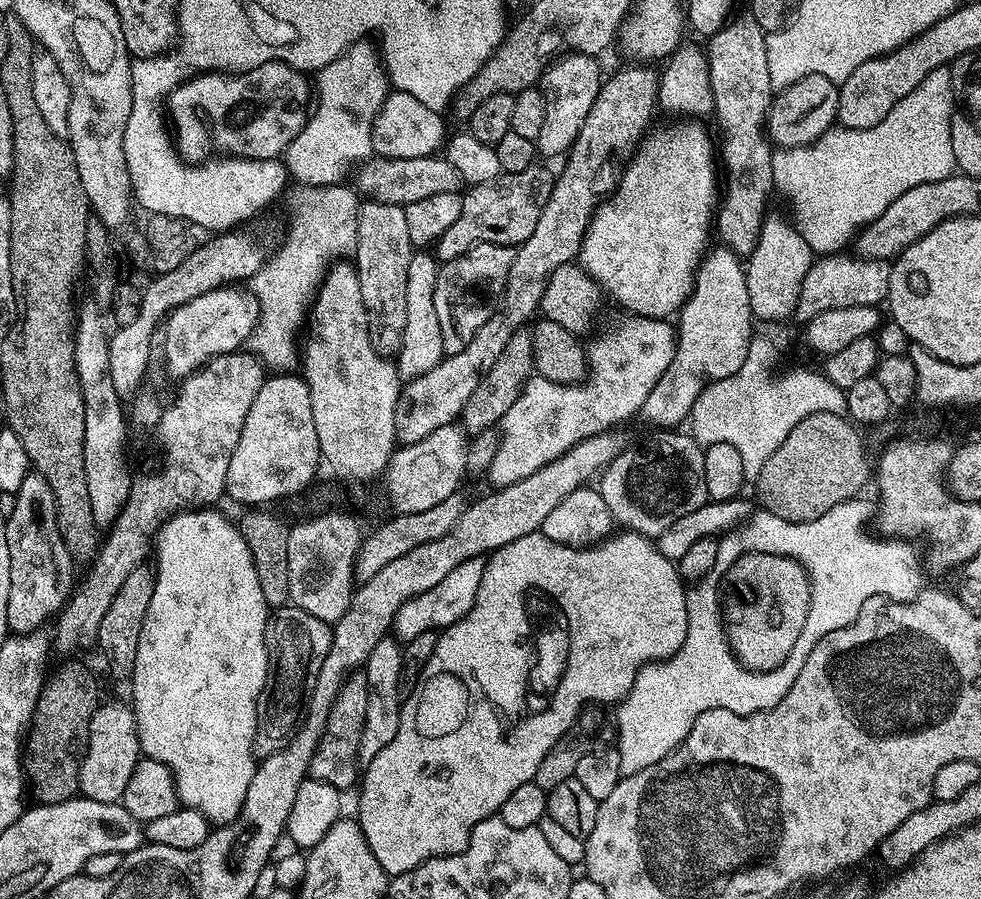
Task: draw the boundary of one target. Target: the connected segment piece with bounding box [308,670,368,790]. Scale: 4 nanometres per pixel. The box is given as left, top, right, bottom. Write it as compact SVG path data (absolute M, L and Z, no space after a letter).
M357 670L349 676L334 706L330 710L330 718L326 722L326 730L318 742L318 750L314 750L314 758L308 767L308 775L318 782L329 783L339 790L355 789L362 776L360 763L360 743L362 730L366 726L366 698L368 683L363 671Z

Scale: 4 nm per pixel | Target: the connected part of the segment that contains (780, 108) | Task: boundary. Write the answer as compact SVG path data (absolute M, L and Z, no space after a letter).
M810 74L794 81L772 97L766 117L766 136L776 148L805 148L837 123L838 84L821 74Z

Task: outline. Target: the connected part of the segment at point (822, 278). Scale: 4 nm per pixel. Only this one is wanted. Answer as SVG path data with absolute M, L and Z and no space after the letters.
M824 254L809 263L808 273L800 287L798 313L801 321L813 320L822 310L842 310L846 306L880 306L887 301L890 274L887 260L862 260L853 255Z

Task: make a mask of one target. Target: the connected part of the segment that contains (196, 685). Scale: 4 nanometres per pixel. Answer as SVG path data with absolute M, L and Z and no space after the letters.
M208 506L199 510L181 510L163 521L154 537L154 594L150 598L150 610L146 610L142 634L138 634L138 654L134 658L130 681L130 703L136 713L136 733L140 739L141 753L147 759L162 762L172 771L176 794L183 807L198 810L213 825L219 826L235 820L240 813L240 807L246 798L246 786L250 786L250 778L256 773L258 760L252 754L252 739L256 736L256 700L268 677L268 655L264 635L268 629L270 609L266 598L262 598L258 570L254 570L254 558L239 527L233 521L231 524L222 513L212 511L216 510Z

